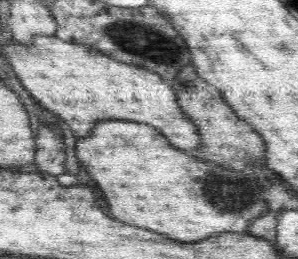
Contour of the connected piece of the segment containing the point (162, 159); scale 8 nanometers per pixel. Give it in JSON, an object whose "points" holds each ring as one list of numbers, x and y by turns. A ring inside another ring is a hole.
{"points":[[99,120,95,126,89,137,77,138,76,154,103,192,111,214,117,220,165,234,171,240,191,243,223,232,249,235,249,224,255,218,270,215,267,211,269,204,263,196,265,186,259,186,265,184,260,176,252,179,256,183,251,183,251,179,243,171,234,171,191,158,189,154,171,146,161,133,148,124,127,120]]}

